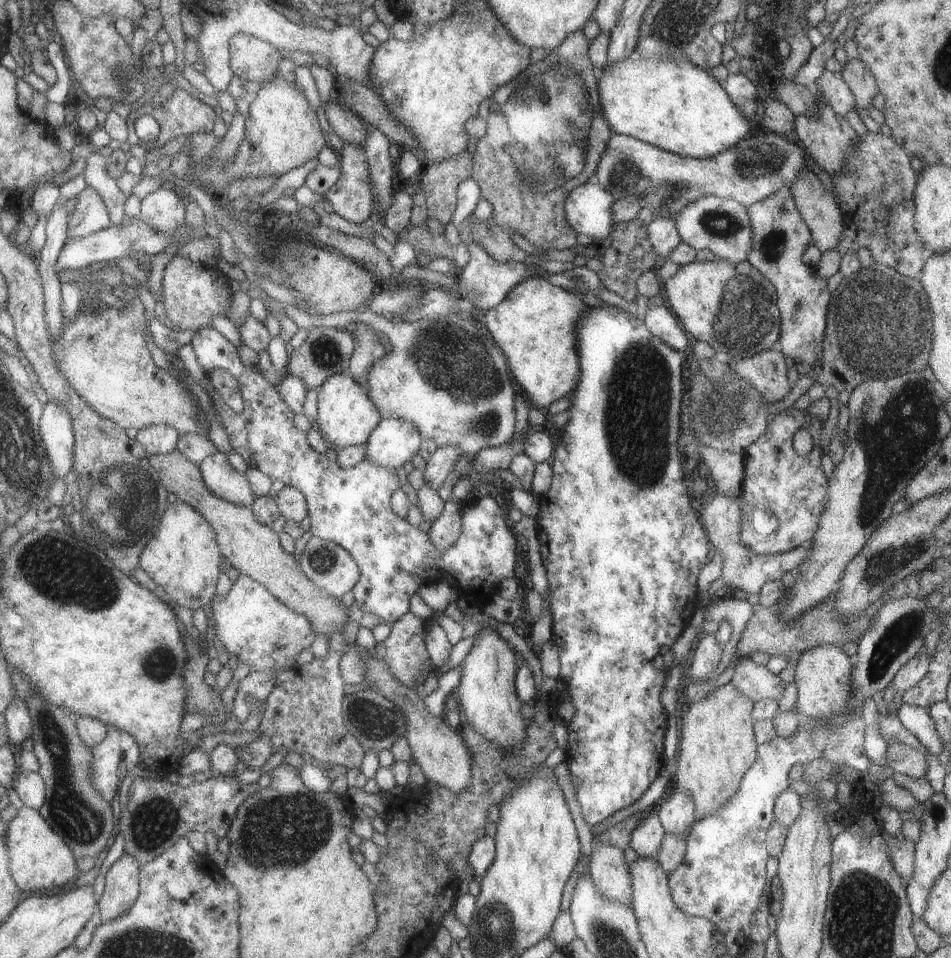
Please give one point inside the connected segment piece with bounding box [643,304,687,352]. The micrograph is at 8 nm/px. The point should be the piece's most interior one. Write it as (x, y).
(660, 322)

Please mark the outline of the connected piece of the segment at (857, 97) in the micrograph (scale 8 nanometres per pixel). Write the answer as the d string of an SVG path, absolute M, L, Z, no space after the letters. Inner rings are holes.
M858 59L847 60L843 65L841 78L853 96L853 109L868 112L867 108L870 105L878 103L875 80Z

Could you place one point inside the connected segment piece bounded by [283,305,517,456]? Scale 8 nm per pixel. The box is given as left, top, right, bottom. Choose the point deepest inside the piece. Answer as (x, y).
(446, 377)

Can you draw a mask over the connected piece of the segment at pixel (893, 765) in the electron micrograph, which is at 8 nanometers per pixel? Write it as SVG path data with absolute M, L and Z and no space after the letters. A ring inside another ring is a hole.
M889 743L886 749L886 762L893 773L905 774L911 779L925 777L928 765L924 753L902 743Z

